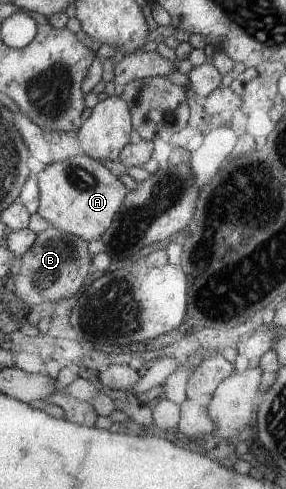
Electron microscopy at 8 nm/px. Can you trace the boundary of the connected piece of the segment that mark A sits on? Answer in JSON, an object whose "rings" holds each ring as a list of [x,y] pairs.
{"rings":[[[79,153],[63,161],[48,164],[36,175],[38,180],[37,213],[50,225],[64,233],[81,237],[83,241],[99,239],[120,212],[125,198],[125,187],[111,175],[99,160],[93,161],[87,154]]]}

